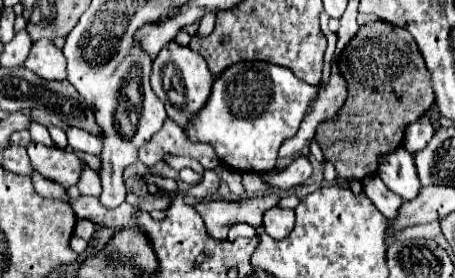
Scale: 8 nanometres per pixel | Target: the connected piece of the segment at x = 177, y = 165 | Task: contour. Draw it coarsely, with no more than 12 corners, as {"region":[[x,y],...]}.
{"region":[[170,156],[166,164],[174,170],[192,168],[199,174],[205,169],[197,160],[186,156]]}

